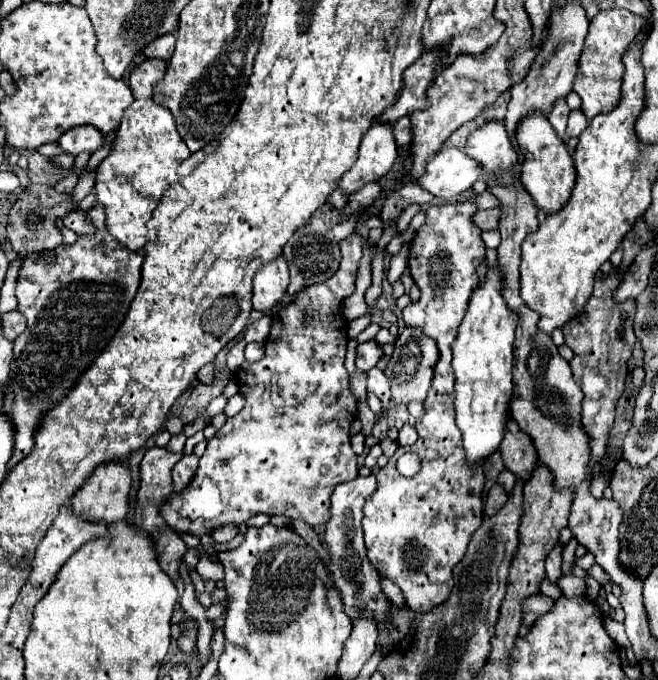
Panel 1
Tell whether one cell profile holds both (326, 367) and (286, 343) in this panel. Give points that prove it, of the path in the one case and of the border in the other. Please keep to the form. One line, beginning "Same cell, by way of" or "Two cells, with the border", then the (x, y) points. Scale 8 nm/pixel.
Same cell, by way of (329, 372), (315, 377), (289, 358)

